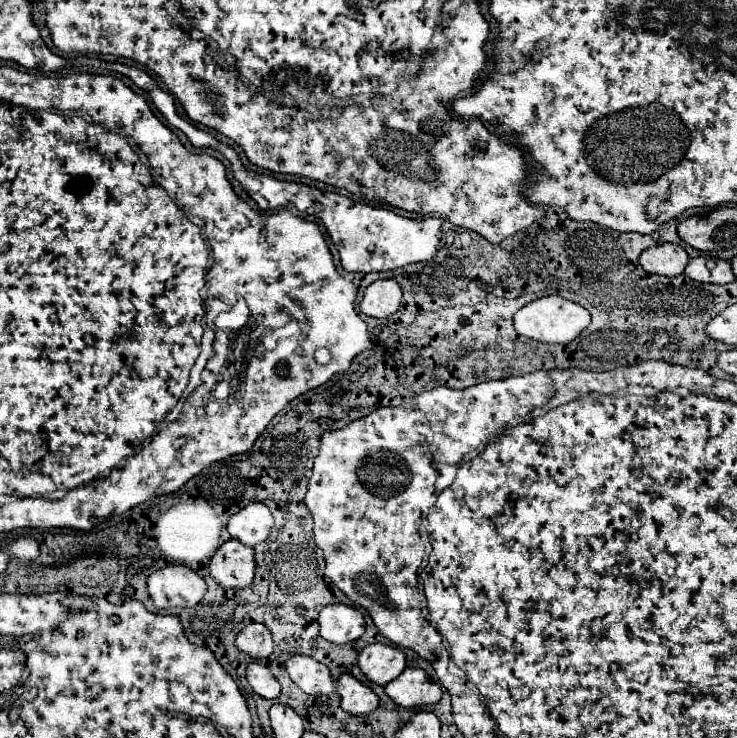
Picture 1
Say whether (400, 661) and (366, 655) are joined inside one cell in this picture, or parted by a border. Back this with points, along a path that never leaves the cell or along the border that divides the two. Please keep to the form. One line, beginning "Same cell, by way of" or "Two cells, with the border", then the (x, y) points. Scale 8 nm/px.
Same cell, by way of (398, 663), (367, 664), (364, 660)

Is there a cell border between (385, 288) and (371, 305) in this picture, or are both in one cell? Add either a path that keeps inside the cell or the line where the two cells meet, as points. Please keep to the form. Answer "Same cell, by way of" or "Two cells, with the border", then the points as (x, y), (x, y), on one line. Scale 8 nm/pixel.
Same cell, by way of (376, 297)

